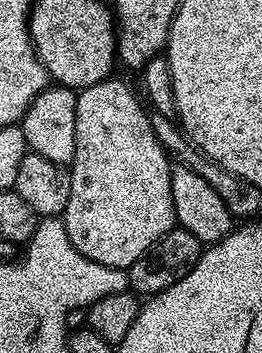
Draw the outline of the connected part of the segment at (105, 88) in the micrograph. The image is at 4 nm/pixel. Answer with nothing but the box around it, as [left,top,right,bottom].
[61,78,177,270]

